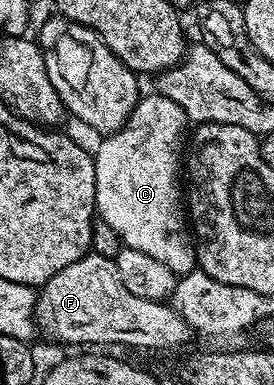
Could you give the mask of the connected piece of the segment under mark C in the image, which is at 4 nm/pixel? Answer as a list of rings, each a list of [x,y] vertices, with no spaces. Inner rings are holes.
[[[155,91],[152,92],[152,97],[147,97],[147,95],[140,96],[139,102],[133,107],[133,111],[126,123],[117,132],[106,134],[100,140],[103,142],[100,143],[99,150],[94,150],[93,153],[95,158],[95,211],[98,220],[109,223],[109,227],[113,227],[113,231],[117,231],[120,242],[126,248],[133,251],[141,251],[145,255],[149,255],[149,259],[157,259],[157,263],[165,263],[165,267],[172,269],[176,275],[190,273],[197,265],[195,241],[193,240],[192,230],[189,228],[188,214],[185,212],[185,193],[181,188],[181,162],[185,157],[185,134],[188,132],[187,128],[189,129],[189,122],[185,111],[181,111],[181,107],[177,107],[177,103],[173,103],[173,99],[165,99],[158,91]]]

